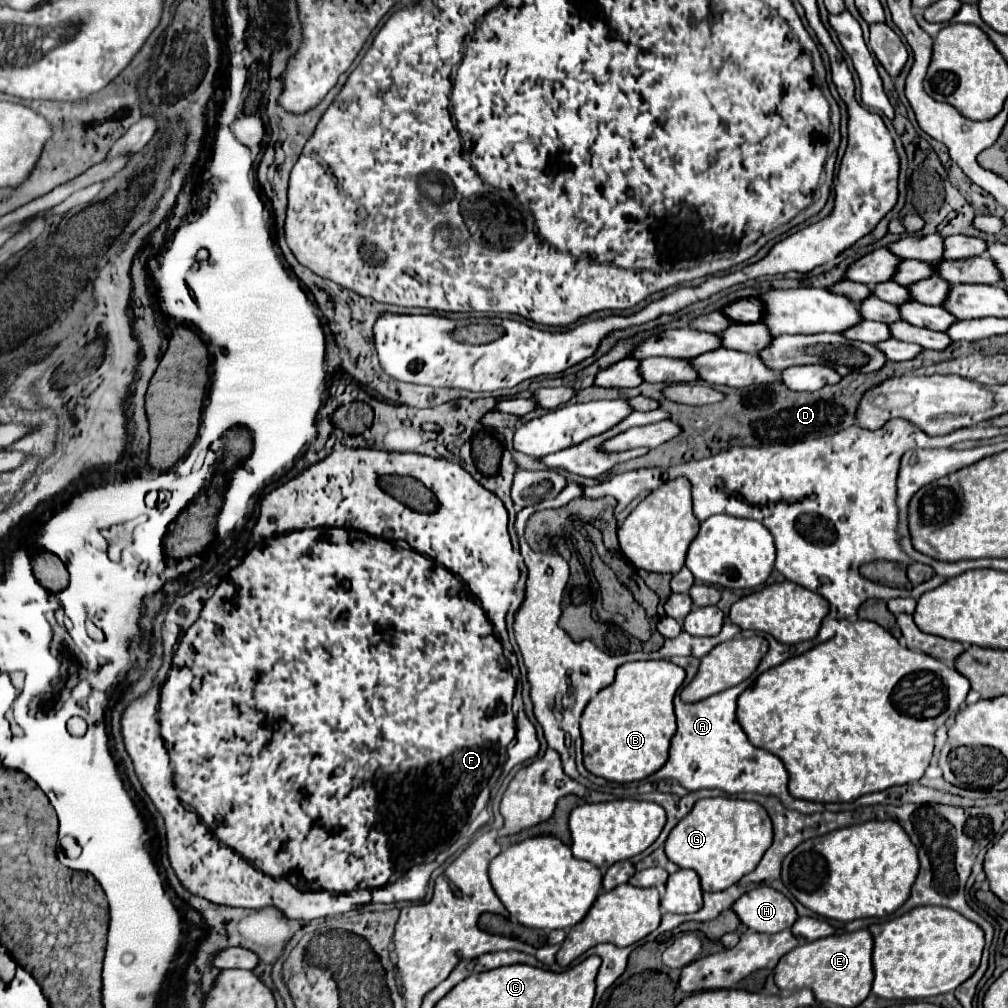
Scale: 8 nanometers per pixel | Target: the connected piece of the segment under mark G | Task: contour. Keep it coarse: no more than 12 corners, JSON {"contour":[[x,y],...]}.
{"contour":[[703,798],[665,840],[719,892],[755,870],[773,828],[763,806]]}

